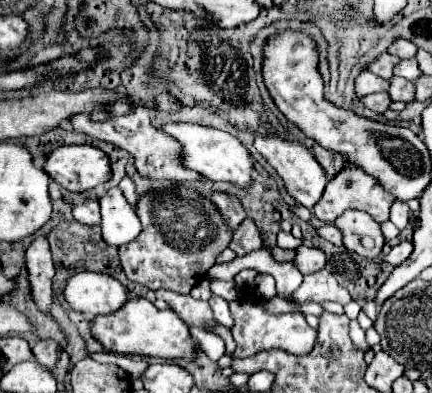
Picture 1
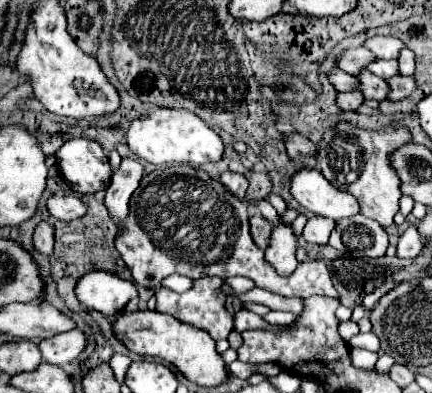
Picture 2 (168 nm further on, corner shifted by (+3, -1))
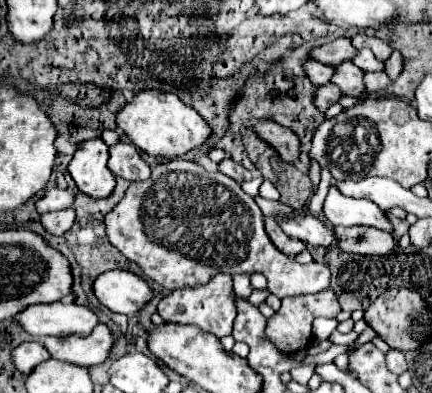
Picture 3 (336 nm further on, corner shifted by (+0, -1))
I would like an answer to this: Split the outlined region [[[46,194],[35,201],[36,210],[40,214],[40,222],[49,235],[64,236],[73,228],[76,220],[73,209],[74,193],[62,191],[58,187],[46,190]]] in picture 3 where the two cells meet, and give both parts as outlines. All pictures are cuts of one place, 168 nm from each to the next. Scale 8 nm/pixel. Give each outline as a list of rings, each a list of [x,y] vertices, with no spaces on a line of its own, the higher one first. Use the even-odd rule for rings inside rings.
[[[54,187],[54,189],[50,188],[48,191],[46,190],[45,193],[43,197],[35,201],[38,214],[68,209],[73,207],[72,205],[75,203],[74,193],[70,193],[70,191],[62,191],[62,189]]]
[[[73,207],[40,214],[41,225],[49,235],[64,236],[70,228],[73,228],[75,220],[76,213]]]

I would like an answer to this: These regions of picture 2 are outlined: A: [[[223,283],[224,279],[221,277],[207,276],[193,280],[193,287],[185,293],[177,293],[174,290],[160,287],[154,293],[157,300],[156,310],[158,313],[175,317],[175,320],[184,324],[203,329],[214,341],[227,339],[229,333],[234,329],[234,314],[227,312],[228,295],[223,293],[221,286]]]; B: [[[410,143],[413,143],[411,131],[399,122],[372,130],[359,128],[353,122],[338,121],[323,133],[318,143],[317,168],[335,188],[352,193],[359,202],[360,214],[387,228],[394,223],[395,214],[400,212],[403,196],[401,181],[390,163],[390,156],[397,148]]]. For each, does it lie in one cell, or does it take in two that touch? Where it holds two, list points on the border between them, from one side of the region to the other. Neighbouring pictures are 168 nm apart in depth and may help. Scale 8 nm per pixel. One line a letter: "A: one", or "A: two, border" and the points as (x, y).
A: one
B: one

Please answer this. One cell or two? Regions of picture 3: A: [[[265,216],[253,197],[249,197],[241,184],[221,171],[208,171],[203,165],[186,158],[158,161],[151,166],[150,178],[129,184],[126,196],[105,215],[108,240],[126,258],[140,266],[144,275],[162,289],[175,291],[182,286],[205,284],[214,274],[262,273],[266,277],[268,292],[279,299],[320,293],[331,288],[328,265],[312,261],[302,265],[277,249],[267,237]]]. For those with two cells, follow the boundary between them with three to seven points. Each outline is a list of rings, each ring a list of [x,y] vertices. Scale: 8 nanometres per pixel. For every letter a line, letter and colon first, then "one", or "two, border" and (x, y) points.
A: one

